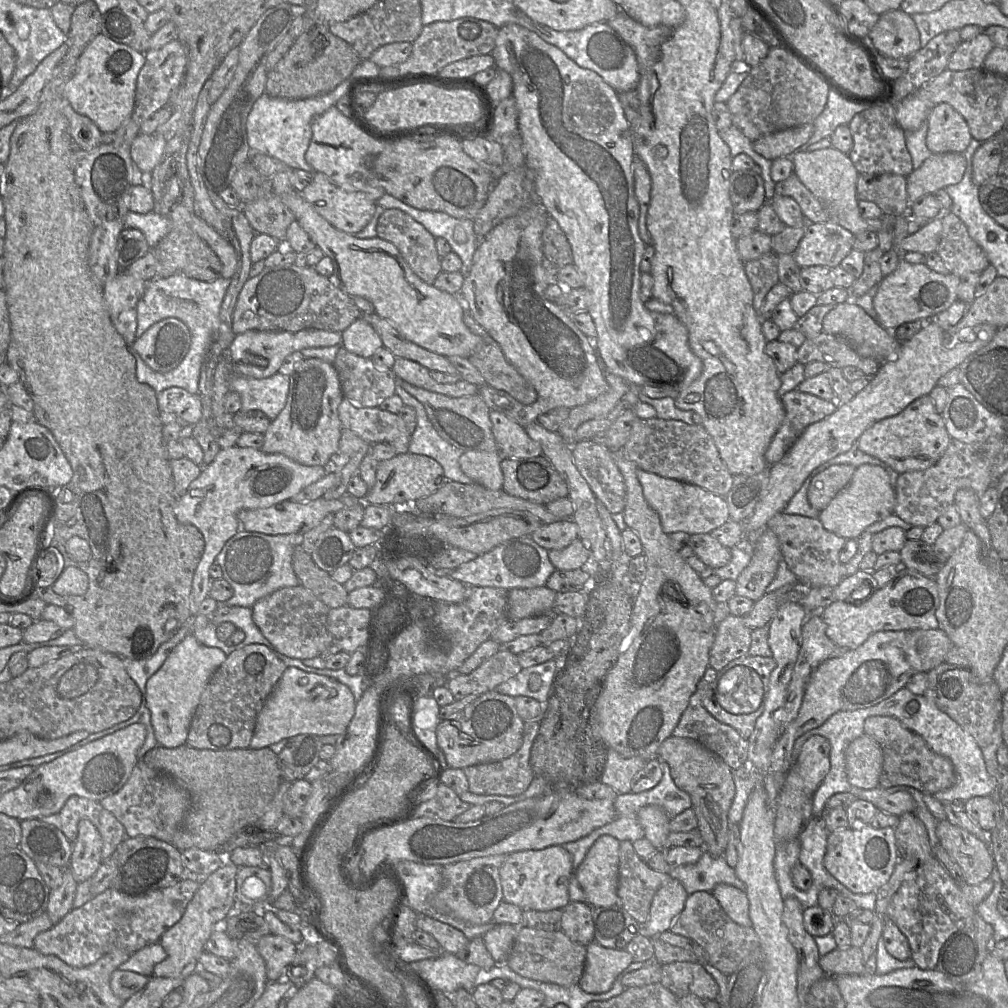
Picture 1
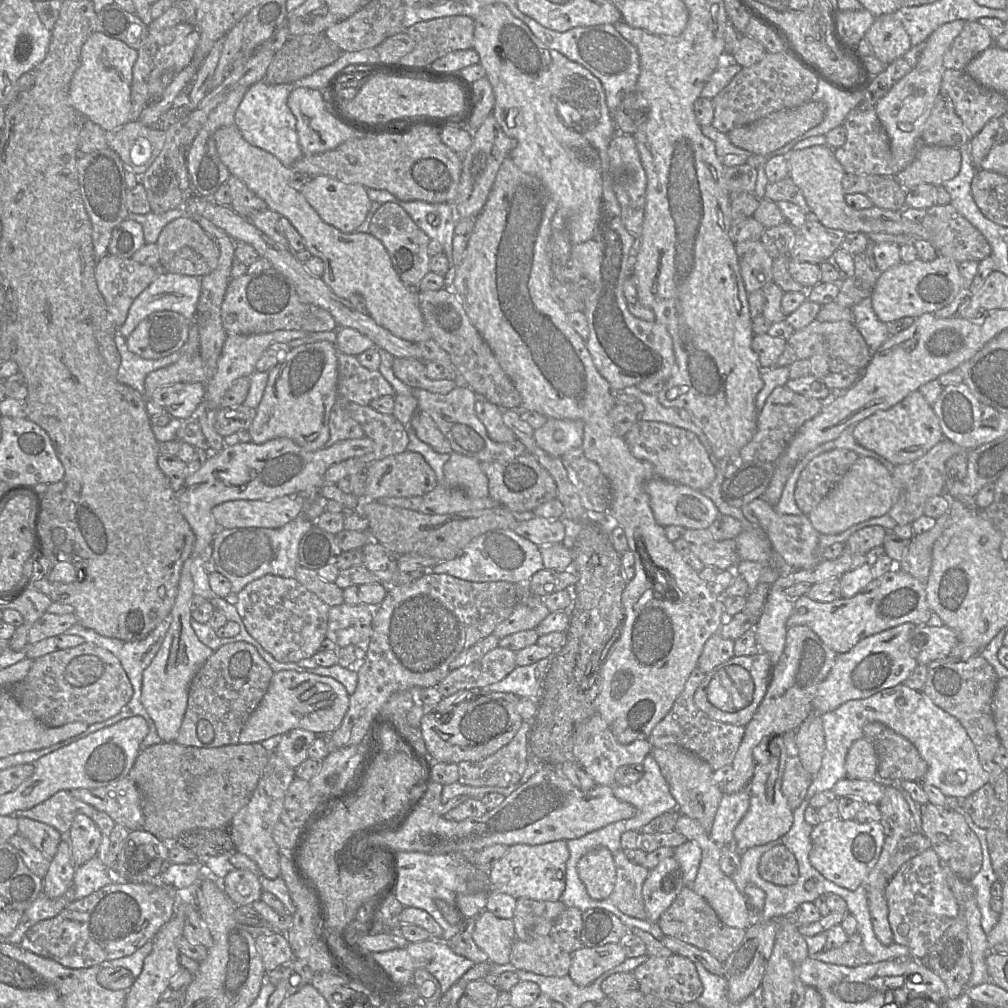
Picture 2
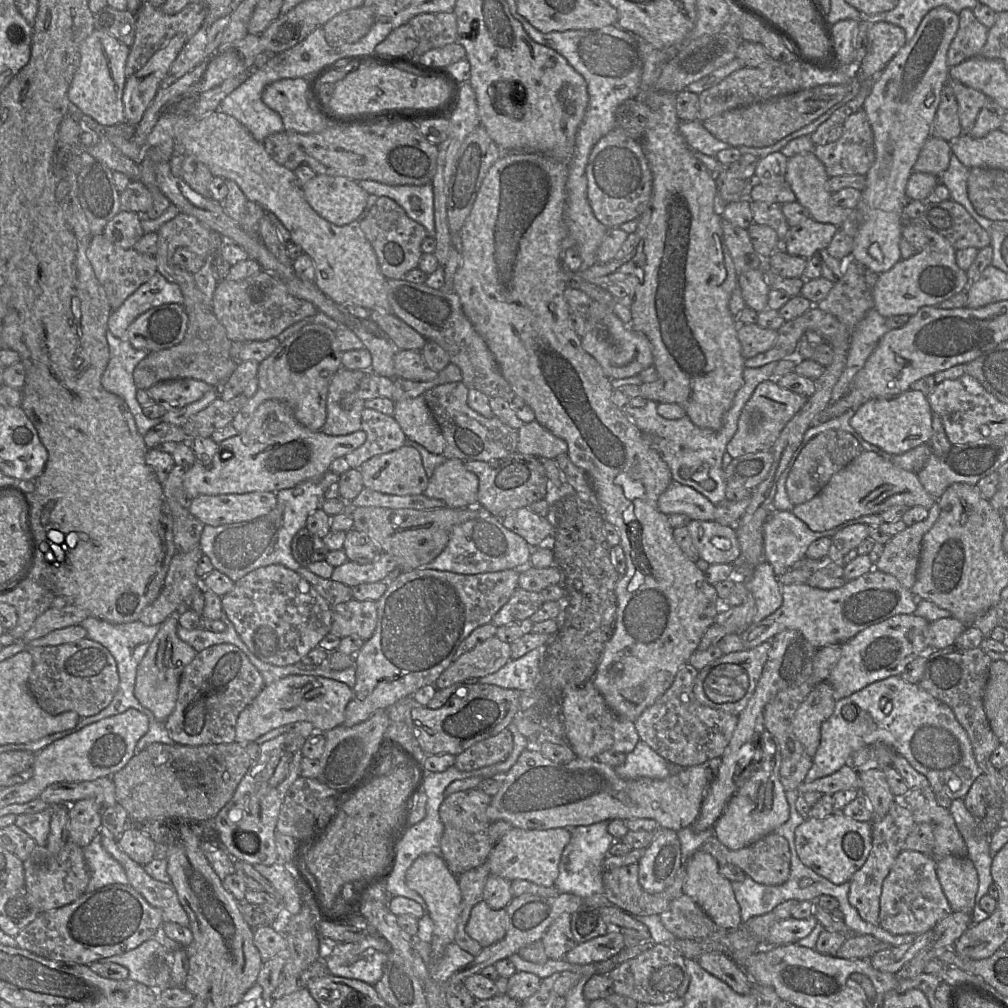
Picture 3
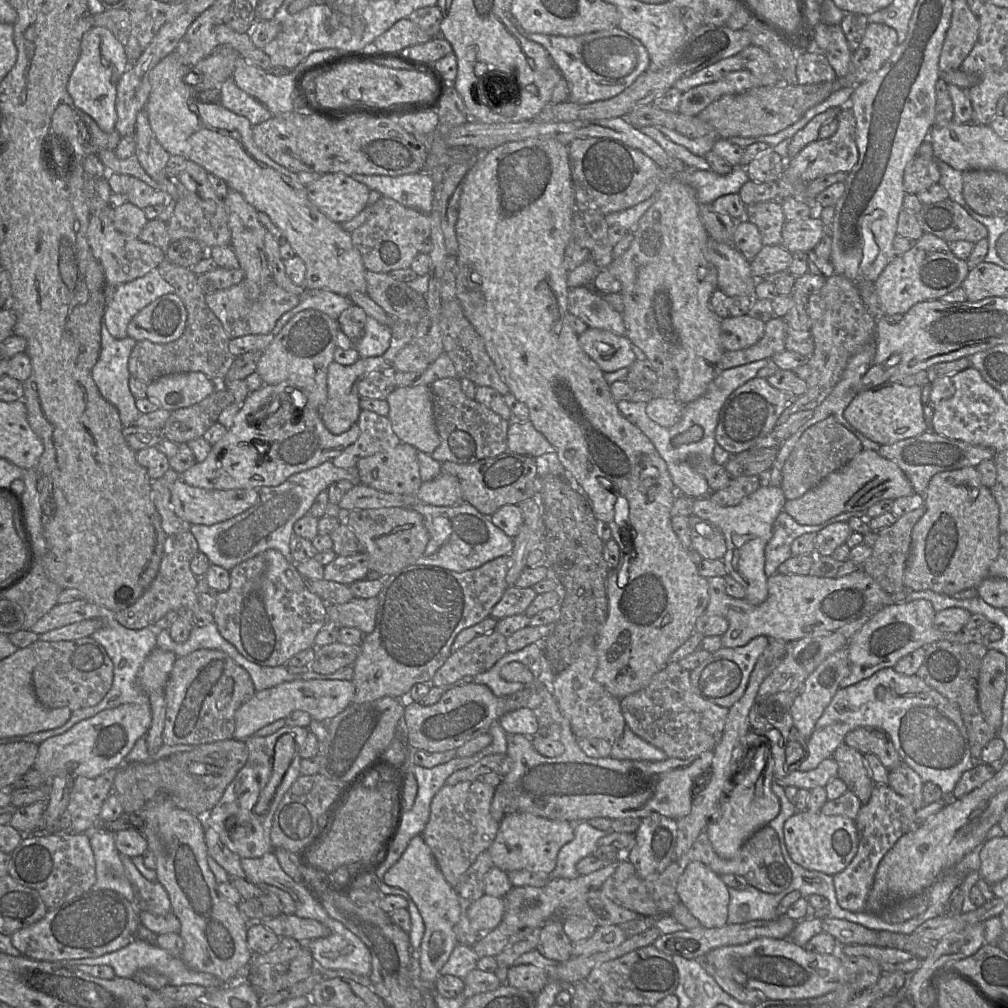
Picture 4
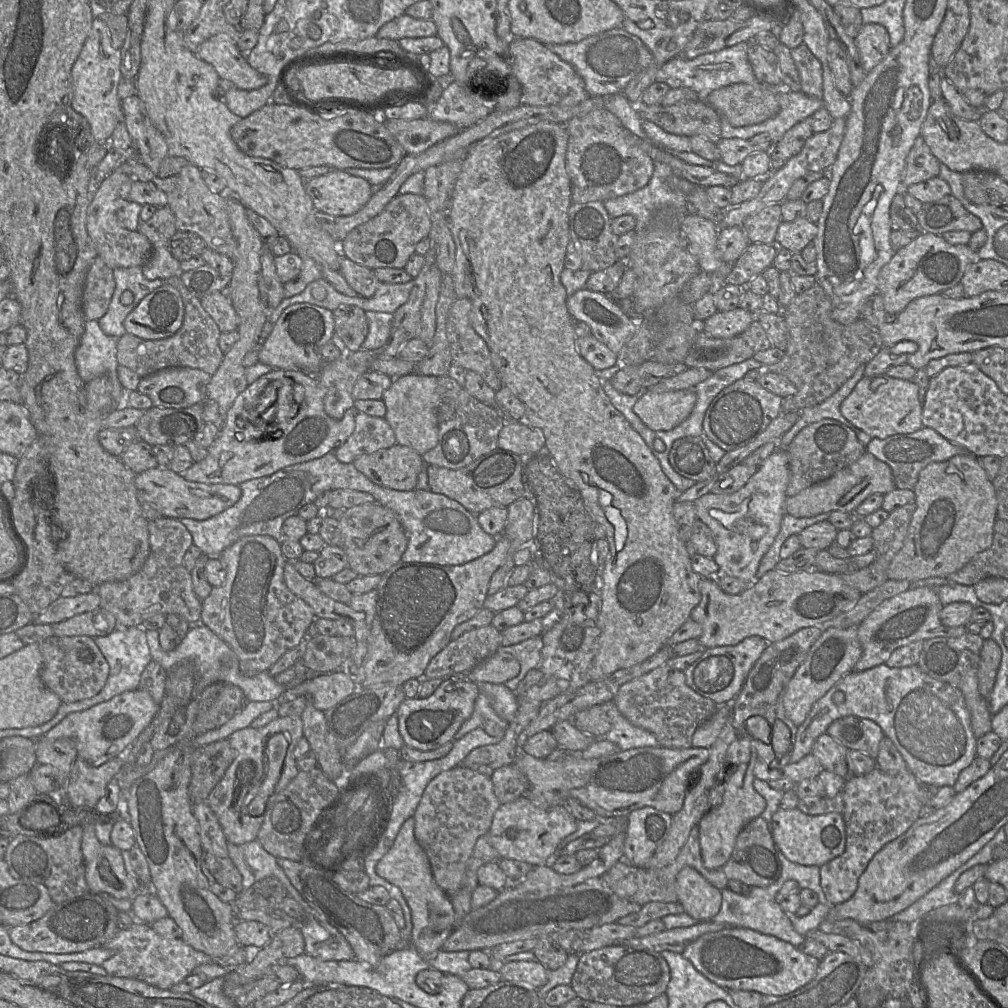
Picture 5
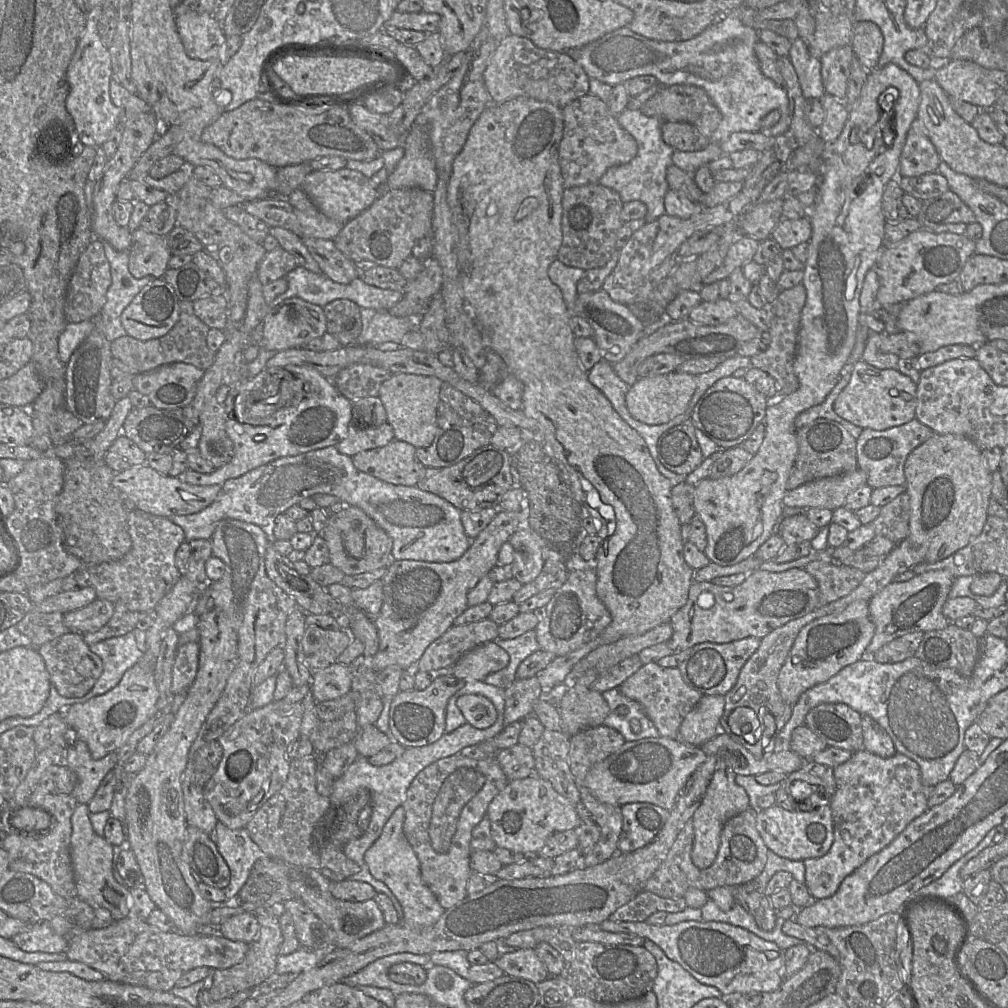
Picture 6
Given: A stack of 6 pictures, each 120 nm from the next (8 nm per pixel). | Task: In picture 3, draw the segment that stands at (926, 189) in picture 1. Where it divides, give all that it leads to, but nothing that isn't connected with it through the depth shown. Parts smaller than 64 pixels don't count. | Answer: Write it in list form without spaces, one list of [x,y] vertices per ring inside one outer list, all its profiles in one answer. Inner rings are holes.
[[[930,136],[927,139],[924,147],[922,148],[917,158],[917,161],[915,162],[913,171],[928,173],[937,176],[939,177],[939,182],[940,182],[940,175],[942,175],[949,167],[951,155],[952,155],[952,150],[950,142],[947,142],[941,138]]]

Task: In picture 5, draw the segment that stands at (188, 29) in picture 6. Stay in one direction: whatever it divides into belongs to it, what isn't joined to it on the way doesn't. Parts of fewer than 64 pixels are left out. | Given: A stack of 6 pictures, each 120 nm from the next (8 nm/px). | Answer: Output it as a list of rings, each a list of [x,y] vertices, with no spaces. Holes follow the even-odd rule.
[[[225,34],[207,39],[198,47],[195,54],[211,64],[227,85],[254,90],[264,86],[268,81],[266,76],[249,65],[246,55]]]

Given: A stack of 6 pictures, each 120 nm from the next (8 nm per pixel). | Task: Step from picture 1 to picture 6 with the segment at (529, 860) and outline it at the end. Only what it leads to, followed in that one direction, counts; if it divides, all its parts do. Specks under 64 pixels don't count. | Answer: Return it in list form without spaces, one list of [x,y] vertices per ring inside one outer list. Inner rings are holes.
[[[538,774],[509,781],[491,801],[487,809],[491,836],[496,846],[536,857],[547,839],[555,833],[574,830],[580,817],[568,799],[559,794],[552,784]]]

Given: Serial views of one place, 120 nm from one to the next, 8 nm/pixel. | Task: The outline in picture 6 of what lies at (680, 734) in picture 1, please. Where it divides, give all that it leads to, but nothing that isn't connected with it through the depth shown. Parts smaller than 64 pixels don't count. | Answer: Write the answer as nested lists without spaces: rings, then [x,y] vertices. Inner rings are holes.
[[[657,662],[643,664],[619,686],[619,689],[624,696],[642,706],[660,736],[670,739],[679,739],[683,719],[696,707],[703,696],[685,683],[678,667],[662,667]]]

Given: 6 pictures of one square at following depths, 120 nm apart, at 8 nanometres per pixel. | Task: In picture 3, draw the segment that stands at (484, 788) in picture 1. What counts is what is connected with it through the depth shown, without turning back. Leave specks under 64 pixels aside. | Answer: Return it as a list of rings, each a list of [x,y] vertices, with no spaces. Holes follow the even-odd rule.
[[[505,729],[456,755],[455,766],[460,771],[468,772],[504,762],[513,747],[513,735]]]

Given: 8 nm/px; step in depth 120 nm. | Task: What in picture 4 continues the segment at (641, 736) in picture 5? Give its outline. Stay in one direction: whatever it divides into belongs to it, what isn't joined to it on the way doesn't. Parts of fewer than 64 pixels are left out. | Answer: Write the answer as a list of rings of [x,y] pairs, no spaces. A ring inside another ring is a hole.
[[[626,725],[623,735],[611,744],[611,757],[618,760],[662,761],[667,755],[637,736]]]

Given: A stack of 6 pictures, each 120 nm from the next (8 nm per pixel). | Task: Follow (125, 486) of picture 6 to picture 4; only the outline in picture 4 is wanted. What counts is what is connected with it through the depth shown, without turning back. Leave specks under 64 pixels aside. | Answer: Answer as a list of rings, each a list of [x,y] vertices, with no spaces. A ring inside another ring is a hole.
[[[176,480],[171,487],[171,505],[175,514],[190,524],[213,525],[226,521],[253,506],[258,499],[258,489],[209,490]]]

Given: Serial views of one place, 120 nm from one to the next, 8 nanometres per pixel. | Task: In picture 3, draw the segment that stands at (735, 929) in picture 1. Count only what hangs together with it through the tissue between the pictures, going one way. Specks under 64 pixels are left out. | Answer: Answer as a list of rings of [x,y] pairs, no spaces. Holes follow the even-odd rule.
[[[684,893],[659,916],[665,928],[677,939],[719,939],[729,933]]]

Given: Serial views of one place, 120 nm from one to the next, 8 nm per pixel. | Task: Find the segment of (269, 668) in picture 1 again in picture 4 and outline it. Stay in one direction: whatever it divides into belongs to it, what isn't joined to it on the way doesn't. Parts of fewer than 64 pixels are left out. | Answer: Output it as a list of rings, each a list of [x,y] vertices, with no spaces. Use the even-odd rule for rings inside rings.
[[[200,649],[177,657],[164,691],[163,745],[200,745],[235,739],[236,711],[256,693],[249,673],[217,649]]]

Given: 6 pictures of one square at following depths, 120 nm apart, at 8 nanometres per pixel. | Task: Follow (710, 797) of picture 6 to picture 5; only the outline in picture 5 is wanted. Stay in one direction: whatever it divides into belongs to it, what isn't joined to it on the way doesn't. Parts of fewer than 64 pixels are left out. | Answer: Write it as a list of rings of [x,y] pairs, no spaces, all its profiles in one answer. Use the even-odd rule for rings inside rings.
[[[737,737],[726,753],[726,782],[719,804],[711,809],[698,823],[703,864],[707,869],[717,869],[730,858],[741,830],[753,819],[761,816],[766,800],[755,790],[754,766],[759,758],[750,740]]]

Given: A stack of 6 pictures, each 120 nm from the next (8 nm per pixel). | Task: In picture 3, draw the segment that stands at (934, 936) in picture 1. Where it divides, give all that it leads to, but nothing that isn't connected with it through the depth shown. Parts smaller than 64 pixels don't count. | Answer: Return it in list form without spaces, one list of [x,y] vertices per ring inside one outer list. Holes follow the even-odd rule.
[[[902,850],[882,884],[879,925],[894,935],[920,935],[948,916],[951,906],[936,874],[937,859],[916,851]]]

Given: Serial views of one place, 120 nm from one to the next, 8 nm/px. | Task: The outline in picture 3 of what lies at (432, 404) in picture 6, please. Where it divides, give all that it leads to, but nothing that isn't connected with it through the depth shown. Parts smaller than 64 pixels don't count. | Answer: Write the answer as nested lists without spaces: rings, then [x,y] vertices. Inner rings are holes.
[[[423,396],[395,402],[393,417],[400,425],[407,439],[420,444],[432,454],[442,455],[446,441]]]

